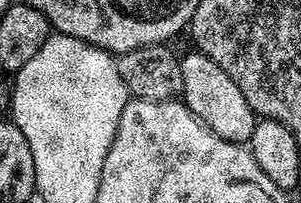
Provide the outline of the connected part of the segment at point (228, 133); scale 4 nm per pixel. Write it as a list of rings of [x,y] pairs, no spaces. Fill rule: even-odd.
[[[191,50],[188,56],[181,59],[181,86],[183,87],[181,99],[187,109],[192,112],[217,138],[225,138],[234,144],[246,145],[251,139],[257,123],[255,111],[245,102],[245,94],[237,90],[237,82],[198,50]]]

